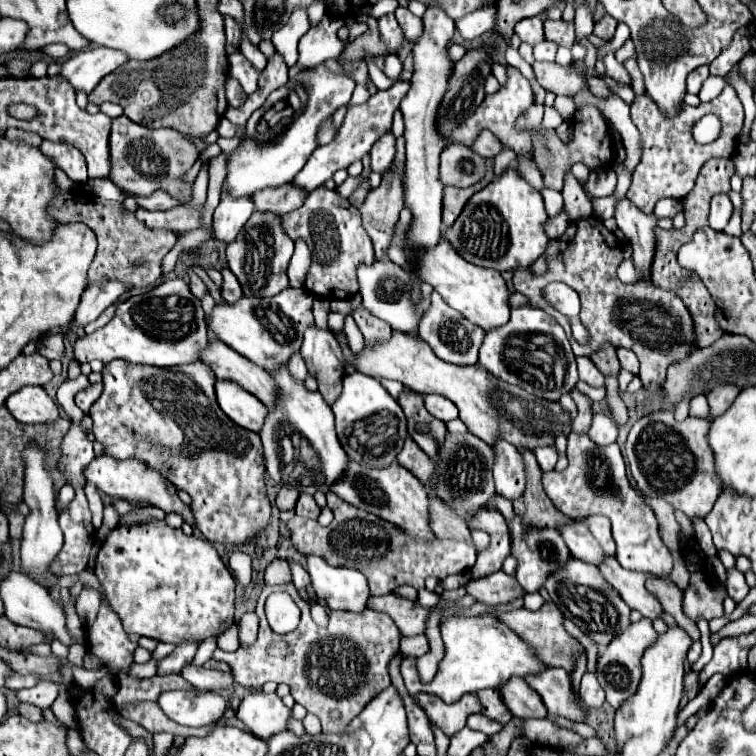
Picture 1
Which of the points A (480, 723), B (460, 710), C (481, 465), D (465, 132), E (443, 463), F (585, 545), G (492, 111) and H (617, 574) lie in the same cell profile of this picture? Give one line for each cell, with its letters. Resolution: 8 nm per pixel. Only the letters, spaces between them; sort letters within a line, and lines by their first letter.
A
B
C E
D G
F
H

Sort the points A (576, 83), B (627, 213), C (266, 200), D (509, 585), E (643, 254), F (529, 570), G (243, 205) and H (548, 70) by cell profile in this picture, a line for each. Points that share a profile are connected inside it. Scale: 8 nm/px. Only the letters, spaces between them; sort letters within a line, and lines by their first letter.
A H
B E
C
D
F
G

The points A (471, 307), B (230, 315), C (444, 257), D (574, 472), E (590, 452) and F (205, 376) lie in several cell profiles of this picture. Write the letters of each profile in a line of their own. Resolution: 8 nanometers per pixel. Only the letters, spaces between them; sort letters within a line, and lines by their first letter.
A C
B
D E
F

